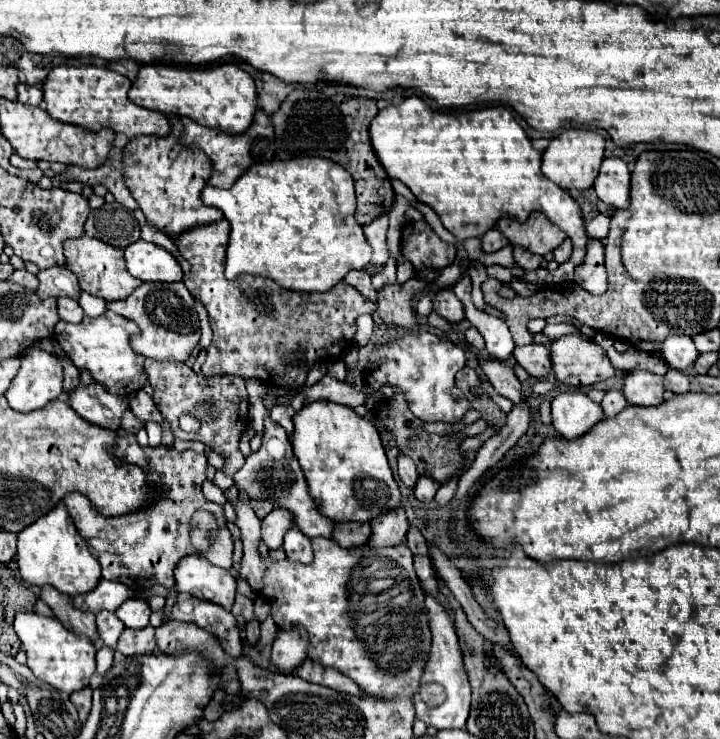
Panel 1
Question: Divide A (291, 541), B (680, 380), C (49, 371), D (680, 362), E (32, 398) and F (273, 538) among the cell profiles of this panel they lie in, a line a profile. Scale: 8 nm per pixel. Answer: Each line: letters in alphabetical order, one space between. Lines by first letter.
A
B
C E
D
F

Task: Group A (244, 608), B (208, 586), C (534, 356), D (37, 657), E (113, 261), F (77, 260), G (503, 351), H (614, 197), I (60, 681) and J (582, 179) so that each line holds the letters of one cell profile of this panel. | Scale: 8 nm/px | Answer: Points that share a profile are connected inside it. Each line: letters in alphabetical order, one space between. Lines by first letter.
A
B
C
D I
E F
G
H
J

